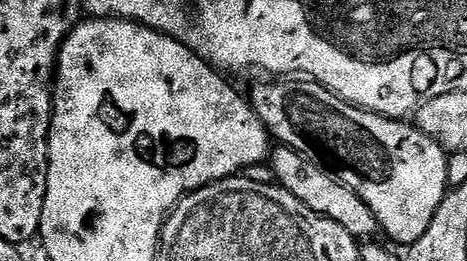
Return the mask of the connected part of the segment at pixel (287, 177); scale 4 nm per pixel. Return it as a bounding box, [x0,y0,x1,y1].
[269,146,380,238]

